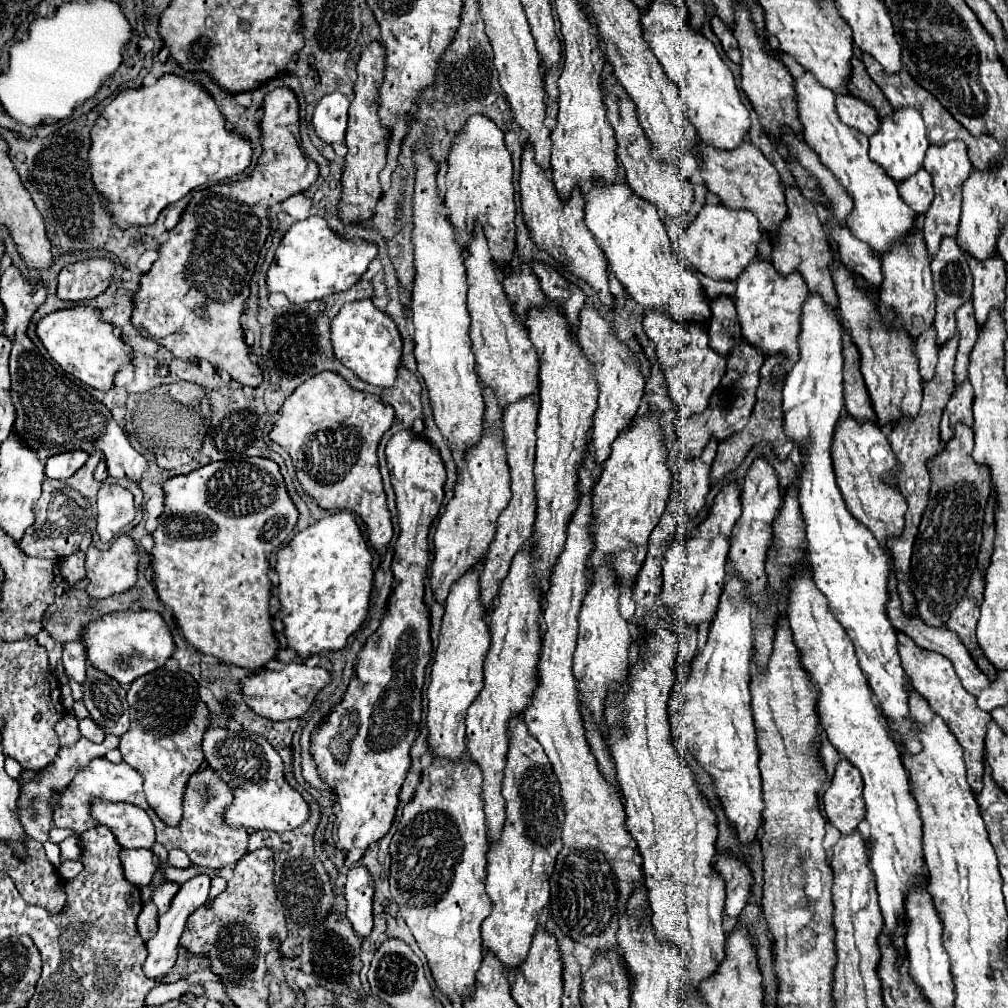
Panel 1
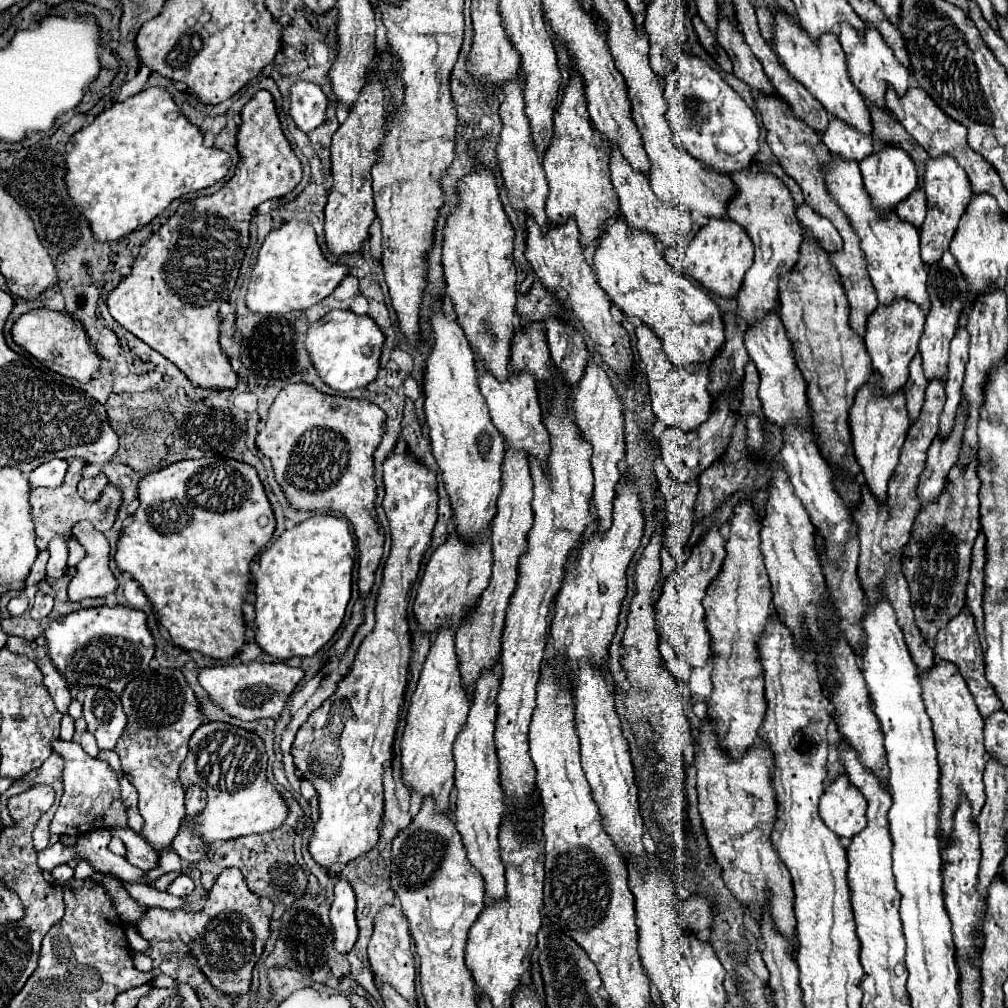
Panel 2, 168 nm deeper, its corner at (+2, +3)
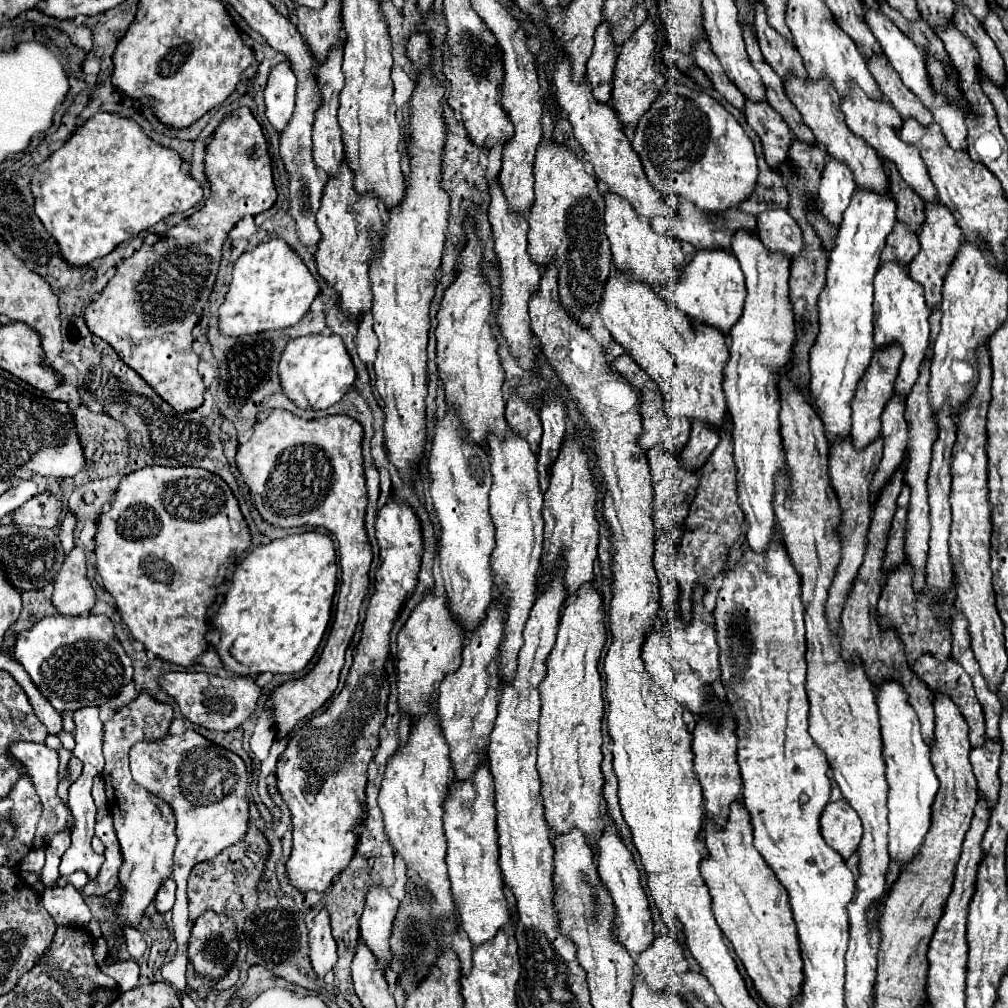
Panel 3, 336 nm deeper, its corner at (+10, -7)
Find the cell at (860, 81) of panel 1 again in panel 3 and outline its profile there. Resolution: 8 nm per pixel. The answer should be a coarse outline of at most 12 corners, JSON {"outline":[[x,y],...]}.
{"outline":[[896,167],[890,169],[896,219],[920,233],[924,205],[912,189],[900,181]]}

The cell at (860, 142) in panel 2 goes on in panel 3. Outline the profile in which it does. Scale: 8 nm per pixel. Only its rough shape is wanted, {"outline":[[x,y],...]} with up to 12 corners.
{"outline":[[830,163],[822,173],[820,211],[840,227],[856,183],[850,169]]}

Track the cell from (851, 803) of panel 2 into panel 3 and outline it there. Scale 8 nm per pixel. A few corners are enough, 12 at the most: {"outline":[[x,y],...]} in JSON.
{"outline":[[842,799],[820,817],[824,841],[844,859],[862,839],[856,811]]}

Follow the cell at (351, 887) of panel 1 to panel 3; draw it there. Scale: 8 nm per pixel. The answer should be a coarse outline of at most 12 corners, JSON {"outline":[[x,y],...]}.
{"outline":[[326,909],[308,933],[310,965],[322,979],[338,961]]}

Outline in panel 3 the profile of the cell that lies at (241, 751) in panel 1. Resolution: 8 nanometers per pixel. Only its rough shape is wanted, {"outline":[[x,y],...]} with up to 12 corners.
{"outline":[[196,731],[130,749],[132,779],[176,817],[176,955],[186,993],[186,879],[244,839],[244,761]]}

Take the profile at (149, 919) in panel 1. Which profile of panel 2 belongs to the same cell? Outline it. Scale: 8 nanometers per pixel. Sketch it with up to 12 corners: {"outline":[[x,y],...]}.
{"outline":[[236,867],[202,911],[150,907],[126,925],[186,945],[214,989],[250,993],[274,903]]}

